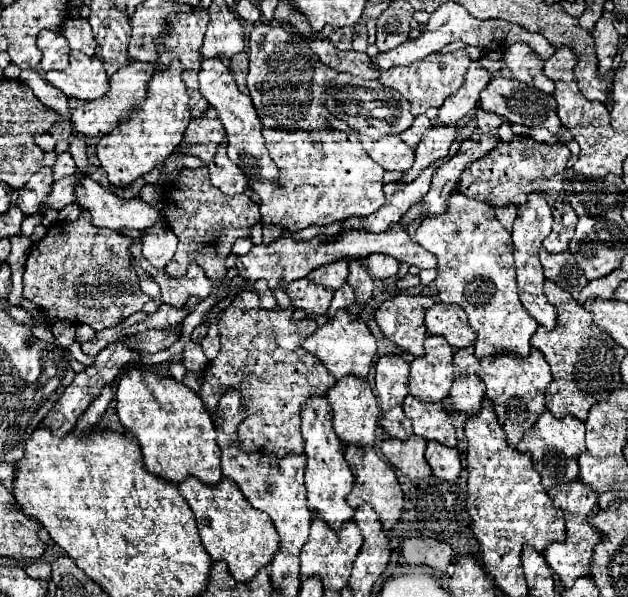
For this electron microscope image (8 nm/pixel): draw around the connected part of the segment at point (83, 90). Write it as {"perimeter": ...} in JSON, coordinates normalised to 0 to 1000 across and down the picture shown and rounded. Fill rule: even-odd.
{"perimeter":[[[111,87],[111,111],[99,121],[73,121],[70,131],[108,164],[156,168],[172,154],[172,127],[162,101],[131,87]]]}

